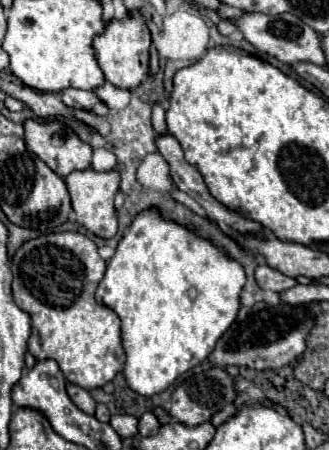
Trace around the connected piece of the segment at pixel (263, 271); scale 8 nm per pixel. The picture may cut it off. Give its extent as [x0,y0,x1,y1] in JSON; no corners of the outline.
[255,264,297,292]

